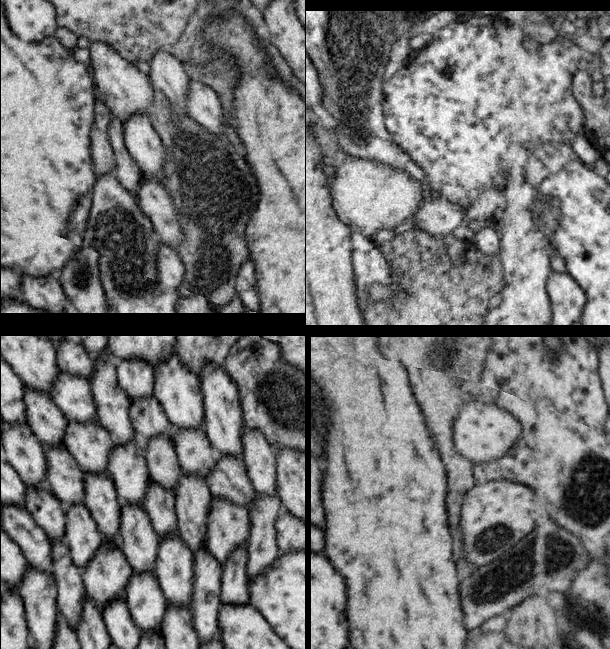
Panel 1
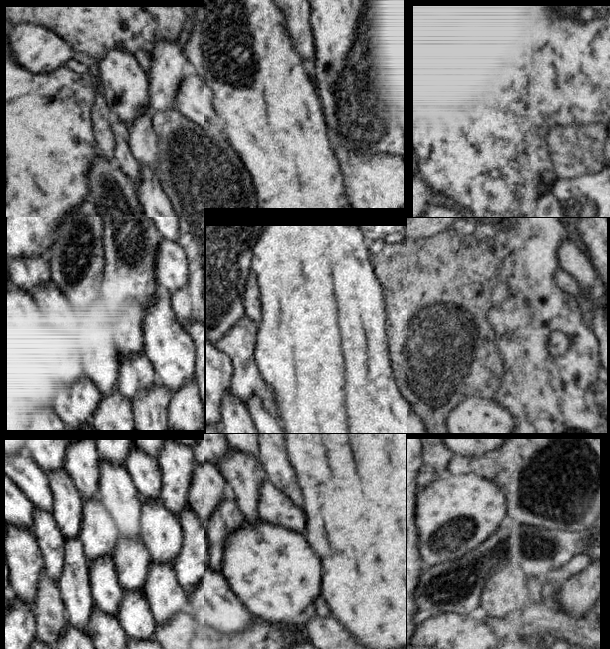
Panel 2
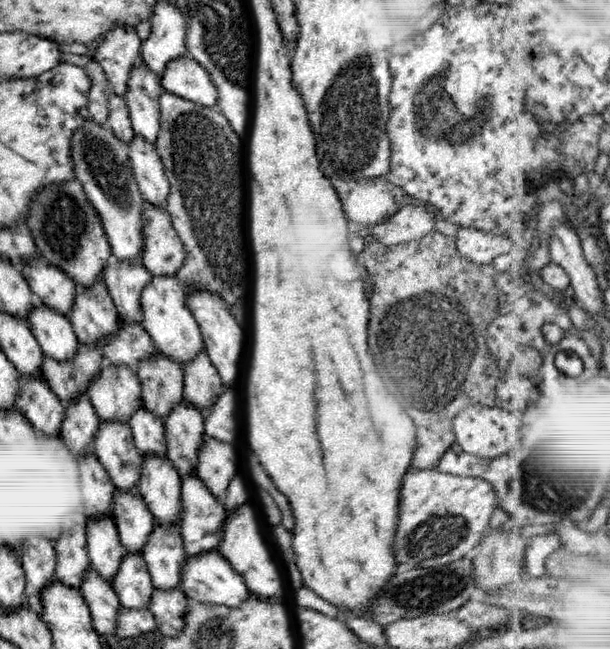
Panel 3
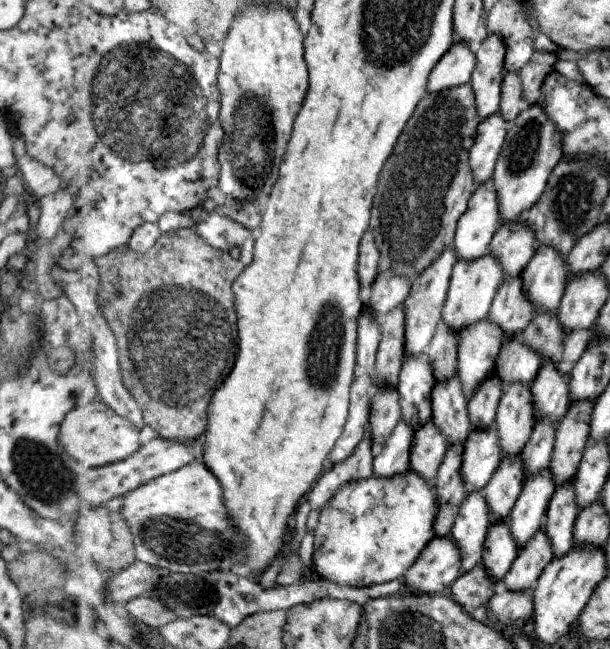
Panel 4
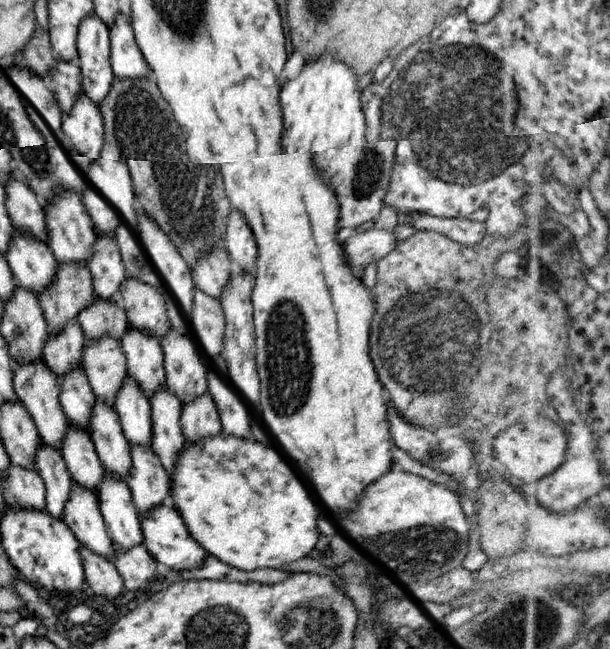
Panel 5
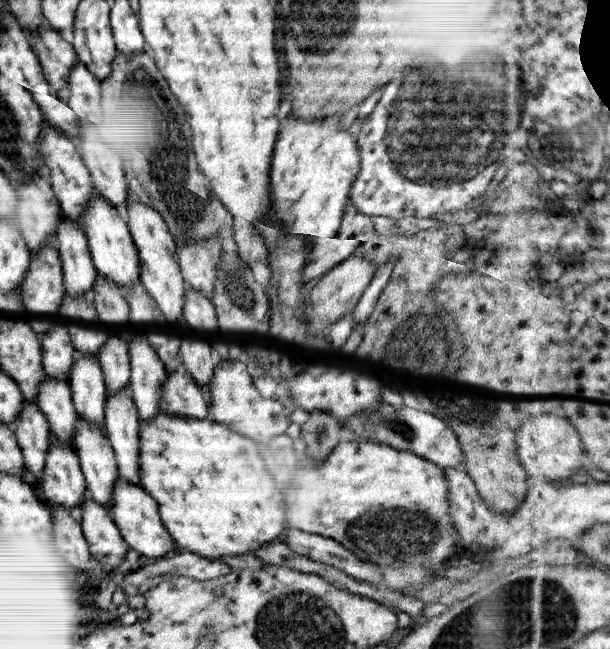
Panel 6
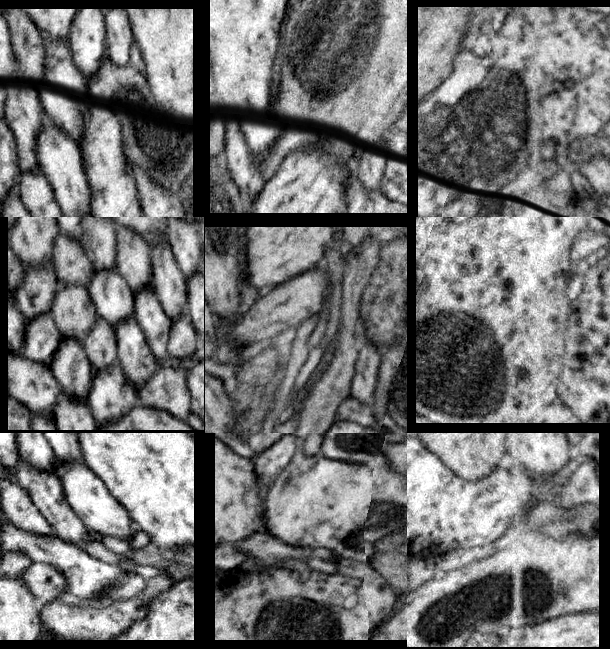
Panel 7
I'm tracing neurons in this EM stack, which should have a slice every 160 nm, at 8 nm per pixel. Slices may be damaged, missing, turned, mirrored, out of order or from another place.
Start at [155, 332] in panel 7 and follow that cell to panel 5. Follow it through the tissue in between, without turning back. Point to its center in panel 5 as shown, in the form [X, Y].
[183, 376]

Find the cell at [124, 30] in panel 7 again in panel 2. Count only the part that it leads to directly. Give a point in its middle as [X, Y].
[193, 99]

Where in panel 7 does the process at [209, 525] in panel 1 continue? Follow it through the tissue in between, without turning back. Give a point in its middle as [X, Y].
[165, 389]

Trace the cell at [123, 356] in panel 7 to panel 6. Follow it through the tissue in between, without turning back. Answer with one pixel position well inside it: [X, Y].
[146, 373]

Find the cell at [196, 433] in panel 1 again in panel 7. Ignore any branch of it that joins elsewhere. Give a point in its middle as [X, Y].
[132, 262]

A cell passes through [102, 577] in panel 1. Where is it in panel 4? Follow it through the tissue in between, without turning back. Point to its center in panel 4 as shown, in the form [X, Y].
[537, 453]

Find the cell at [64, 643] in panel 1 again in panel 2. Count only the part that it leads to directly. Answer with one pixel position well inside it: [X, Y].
[49, 615]

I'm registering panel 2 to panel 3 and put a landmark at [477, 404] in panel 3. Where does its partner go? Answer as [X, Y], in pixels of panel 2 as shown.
[482, 404]

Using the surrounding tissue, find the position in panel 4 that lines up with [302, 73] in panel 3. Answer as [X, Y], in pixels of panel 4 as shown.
[293, 72]

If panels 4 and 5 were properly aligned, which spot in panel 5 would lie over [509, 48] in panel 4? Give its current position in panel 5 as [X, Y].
[79, 55]

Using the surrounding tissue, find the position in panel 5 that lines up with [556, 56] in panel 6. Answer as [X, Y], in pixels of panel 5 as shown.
[551, 62]

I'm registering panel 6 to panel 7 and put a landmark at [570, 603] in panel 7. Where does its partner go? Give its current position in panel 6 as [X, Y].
[591, 621]

